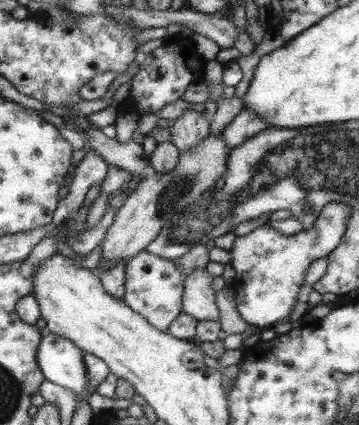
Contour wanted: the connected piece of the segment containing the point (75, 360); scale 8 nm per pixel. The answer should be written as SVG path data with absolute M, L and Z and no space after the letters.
M55 333L43 337L41 345L37 347L37 365L43 371L45 381L73 391L77 405L85 401L89 377L83 351L73 345L73 341Z

